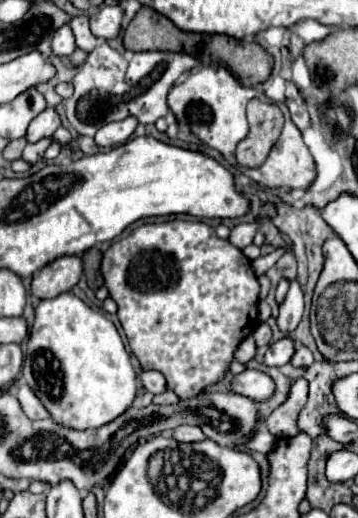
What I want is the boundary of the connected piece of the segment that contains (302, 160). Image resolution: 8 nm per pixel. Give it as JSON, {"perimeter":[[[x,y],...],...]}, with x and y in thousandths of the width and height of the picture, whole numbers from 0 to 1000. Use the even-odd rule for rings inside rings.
{"perimeter":[[[785,203],[791,218],[796,218],[796,241],[779,261],[779,272],[763,280],[757,295],[746,299],[746,311],[723,322],[723,326],[679,326],[679,334],[690,342],[701,342],[707,349],[718,349],[723,357],[740,361],[813,361],[813,365],[858,365],[863,353],[880,346],[880,315],[874,303],[863,295],[863,288],[852,284],[835,249],[824,245],[824,237],[813,234],[813,222],[802,214],[796,203]]]}

